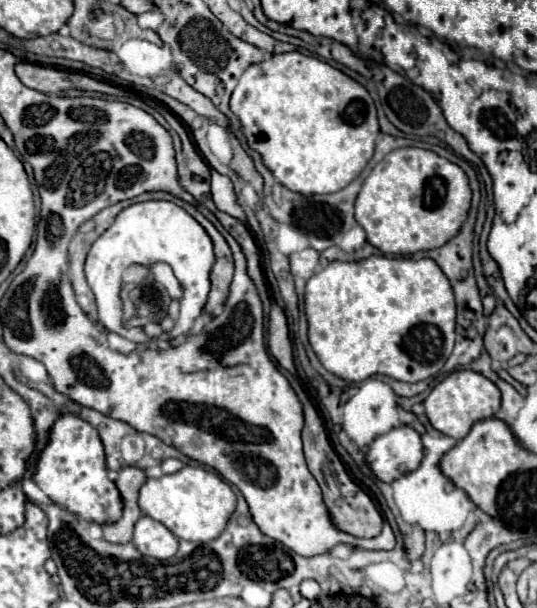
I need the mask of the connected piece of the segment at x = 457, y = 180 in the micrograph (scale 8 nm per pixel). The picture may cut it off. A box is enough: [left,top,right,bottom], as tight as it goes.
[356,147,472,255]

